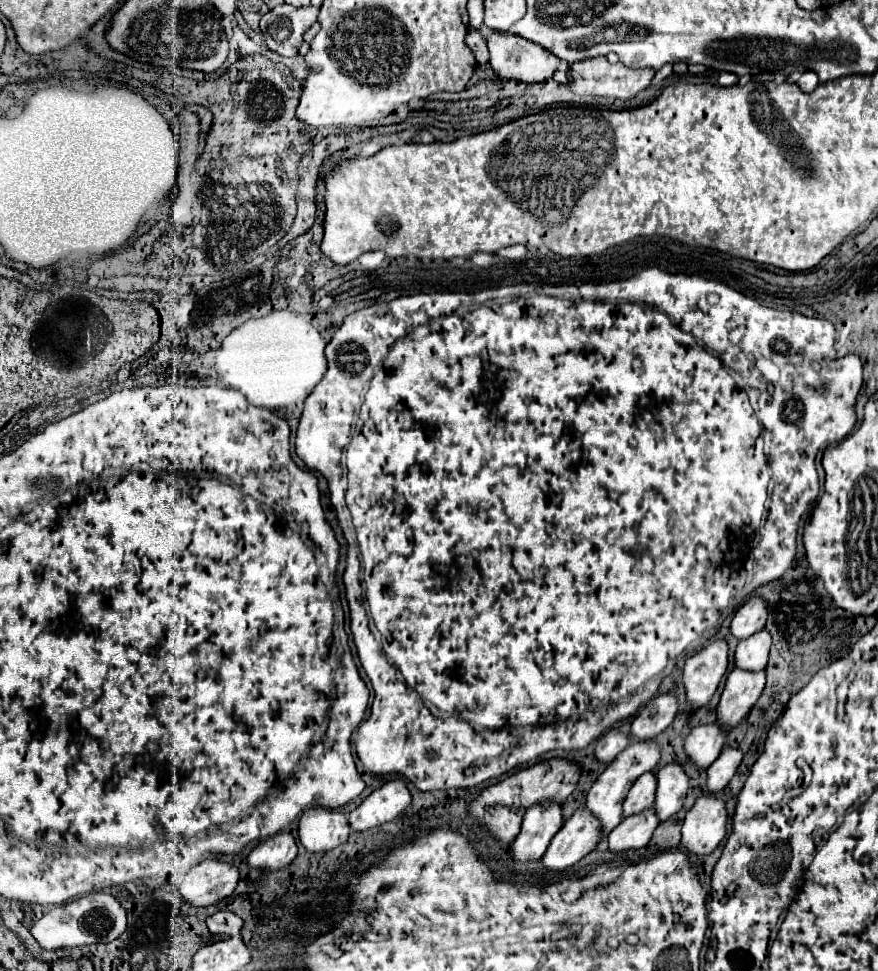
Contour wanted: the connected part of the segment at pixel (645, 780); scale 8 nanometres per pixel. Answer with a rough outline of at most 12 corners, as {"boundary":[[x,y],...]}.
{"boundary":[[642,774],[624,800],[622,816],[654,804],[656,776]]}

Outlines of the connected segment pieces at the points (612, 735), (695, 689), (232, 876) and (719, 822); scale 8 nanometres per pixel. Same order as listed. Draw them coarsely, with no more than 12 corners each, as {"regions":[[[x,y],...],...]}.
{"regions":[[[610,730],[596,742],[594,756],[610,764],[628,744],[626,732]],[[712,642],[684,664],[686,700],[706,706],[728,666]],[[222,860],[186,874],[180,894],[196,908],[228,898],[240,874]],[[702,796],[682,824],[682,846],[710,854],[726,836],[726,806]]]}

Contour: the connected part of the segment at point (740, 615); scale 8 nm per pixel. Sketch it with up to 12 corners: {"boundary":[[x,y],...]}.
{"boundary":[[744,602],[732,618],[730,632],[750,638],[764,628],[766,602]]}

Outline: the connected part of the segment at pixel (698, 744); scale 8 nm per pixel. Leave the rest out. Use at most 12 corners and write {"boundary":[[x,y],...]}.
{"boundary":[[716,724],[696,726],[684,754],[706,770],[726,746]]}

